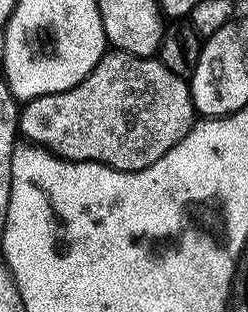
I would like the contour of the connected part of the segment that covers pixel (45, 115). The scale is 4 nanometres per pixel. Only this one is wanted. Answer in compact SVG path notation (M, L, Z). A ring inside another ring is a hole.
M111 50L108 51L106 56L101 58L101 62L95 67L93 74L89 74L89 78L85 78L85 82L81 82L81 86L56 96L42 96L36 100L26 101L19 118L19 130L22 139L28 145L43 148L54 156L61 157L63 160L72 160L75 164L103 164L106 168L112 168L118 172L140 172L159 162L169 150L175 149L181 141L188 137L188 134L195 128L196 123L197 113L194 108L190 83L188 81L183 80L177 74L173 74L173 70L169 70L158 58L146 60L140 56Z

